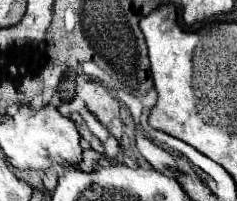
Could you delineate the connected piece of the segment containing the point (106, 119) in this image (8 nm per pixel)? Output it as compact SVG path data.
M82 82L76 88L76 94L84 100L86 108L114 134L120 136L118 118L120 118L120 102L100 84L100 82Z

